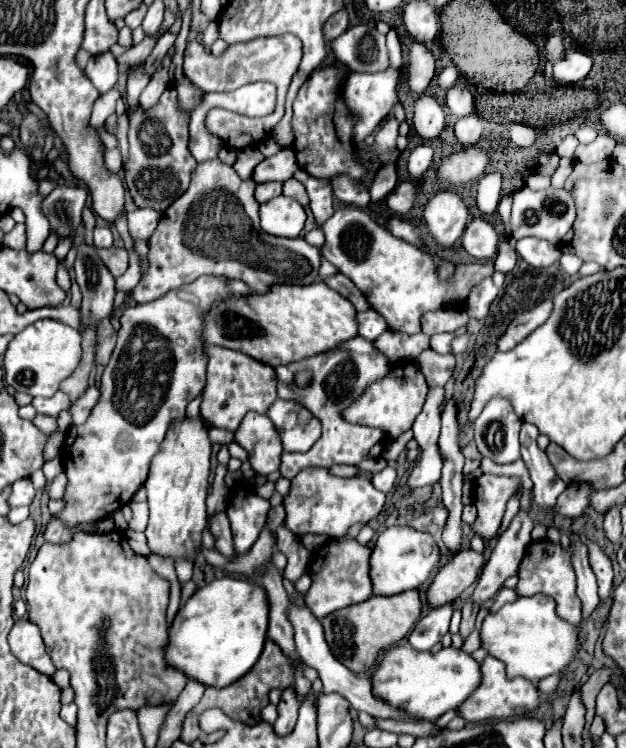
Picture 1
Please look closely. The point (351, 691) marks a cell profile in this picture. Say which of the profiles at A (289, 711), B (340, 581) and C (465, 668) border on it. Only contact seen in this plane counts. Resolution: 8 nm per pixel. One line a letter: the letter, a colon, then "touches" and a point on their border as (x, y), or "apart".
A: apart
B: touches (312, 613)
C: touches (382, 698)

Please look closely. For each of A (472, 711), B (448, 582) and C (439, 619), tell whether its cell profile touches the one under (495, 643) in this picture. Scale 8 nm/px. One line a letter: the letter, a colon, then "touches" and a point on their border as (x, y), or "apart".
A: touches (505, 670)
B: apart
C: apart

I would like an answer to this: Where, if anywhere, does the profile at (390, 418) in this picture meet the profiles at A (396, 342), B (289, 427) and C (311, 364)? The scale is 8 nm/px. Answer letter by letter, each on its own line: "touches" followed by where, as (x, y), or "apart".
A: touches (402, 363)
B: apart
C: touches (356, 399)

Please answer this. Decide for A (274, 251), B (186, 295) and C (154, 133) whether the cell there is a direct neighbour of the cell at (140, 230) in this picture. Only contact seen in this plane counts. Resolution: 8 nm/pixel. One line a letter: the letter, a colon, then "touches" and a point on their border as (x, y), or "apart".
A: touches (156, 227)
B: apart
C: touches (150, 207)

